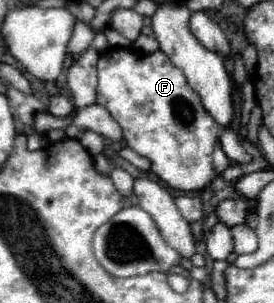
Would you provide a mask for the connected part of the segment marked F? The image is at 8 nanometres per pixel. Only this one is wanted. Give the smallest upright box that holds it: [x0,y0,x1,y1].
[97,49,221,191]

